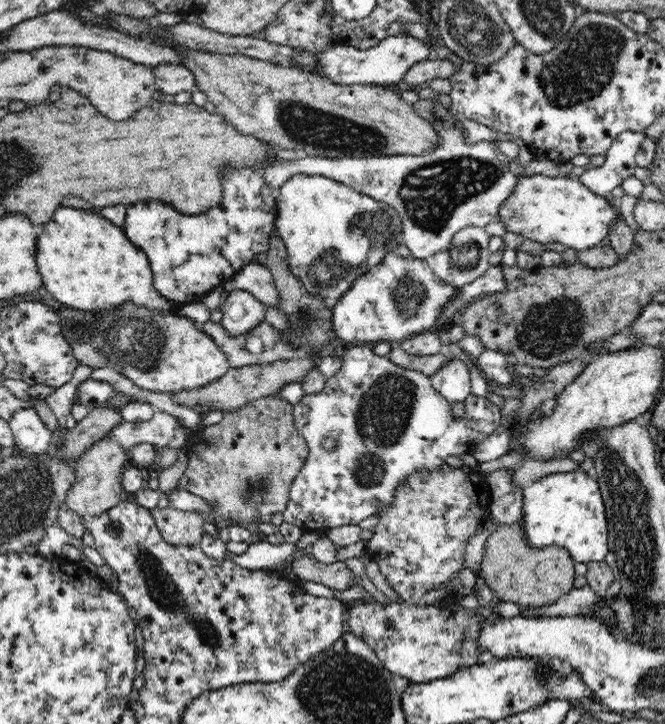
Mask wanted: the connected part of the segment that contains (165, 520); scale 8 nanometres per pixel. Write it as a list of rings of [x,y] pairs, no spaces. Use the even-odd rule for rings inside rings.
[[[150,509],[150,517],[154,519],[156,529],[162,539],[173,546],[198,545],[205,531],[203,525],[211,519],[200,513],[172,509]]]

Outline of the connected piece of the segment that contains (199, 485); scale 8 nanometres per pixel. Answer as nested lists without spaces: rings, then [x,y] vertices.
[[[275,395],[267,396],[258,400],[243,405],[239,409],[234,411],[228,411],[227,414],[224,414],[224,418],[218,422],[218,424],[207,426],[201,430],[201,434],[193,433],[191,435],[192,439],[192,459],[188,463],[184,474],[178,480],[178,487],[184,488],[187,491],[190,491],[206,501],[214,504],[217,508],[217,514],[219,516],[216,518],[215,524],[222,525],[223,520],[227,518],[232,518],[232,520],[244,522],[270,522],[271,515],[276,512],[283,512],[284,508],[289,500],[289,490],[290,485],[293,483],[294,478],[298,476],[298,473],[301,471],[302,465],[307,457],[307,448],[304,439],[298,434],[296,428],[294,428],[293,416],[292,416],[292,404],[286,402],[283,398],[278,398]]]

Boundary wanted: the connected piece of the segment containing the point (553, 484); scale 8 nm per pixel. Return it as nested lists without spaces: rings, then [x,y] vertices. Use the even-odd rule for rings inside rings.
[[[568,471],[552,473],[533,482],[521,490],[522,496],[522,533],[530,548],[542,549],[556,546],[564,549],[575,563],[601,562],[608,554],[608,520],[602,501],[601,492],[594,477],[585,472]]]

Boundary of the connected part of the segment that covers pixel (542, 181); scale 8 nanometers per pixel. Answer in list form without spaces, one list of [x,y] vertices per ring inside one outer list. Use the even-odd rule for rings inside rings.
[[[565,173],[556,177],[530,174],[517,178],[513,191],[500,203],[496,219],[507,232],[538,244],[560,242],[581,251],[607,237],[615,212],[609,205],[608,196],[596,196]]]

